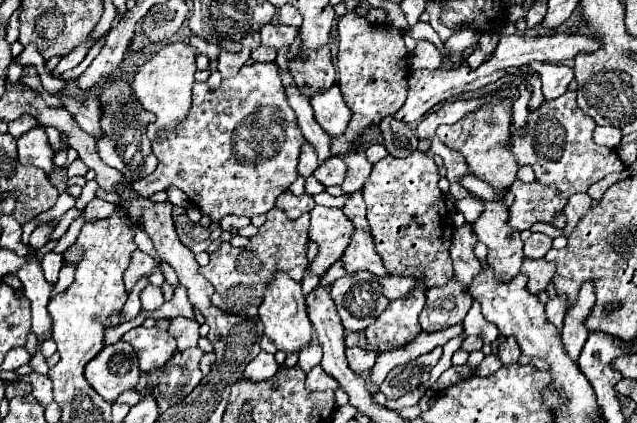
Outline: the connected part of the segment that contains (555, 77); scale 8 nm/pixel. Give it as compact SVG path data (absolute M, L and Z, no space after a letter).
M532 61L528 64L542 77L542 93L546 99L556 99L566 93L568 83L574 79L574 71L568 65L556 65L556 63L542 63Z

